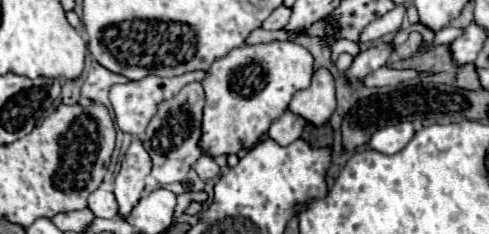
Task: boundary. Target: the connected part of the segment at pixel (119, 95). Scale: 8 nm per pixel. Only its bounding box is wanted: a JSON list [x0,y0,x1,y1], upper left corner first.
[110,71,208,135]

